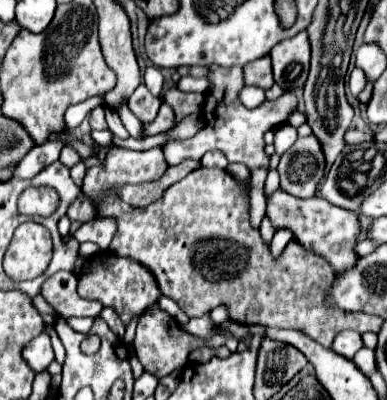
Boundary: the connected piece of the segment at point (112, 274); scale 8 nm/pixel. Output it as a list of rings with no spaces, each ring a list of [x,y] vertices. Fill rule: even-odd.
[[[109,250],[89,258],[89,270],[79,276],[77,292],[81,298],[99,300],[103,306],[113,308],[119,314],[119,318],[123,320],[125,326],[135,316],[143,314],[161,296],[159,284],[157,284],[153,272],[147,270],[147,266],[143,266],[141,262],[137,262],[133,258],[117,256],[117,254],[109,252]]]

